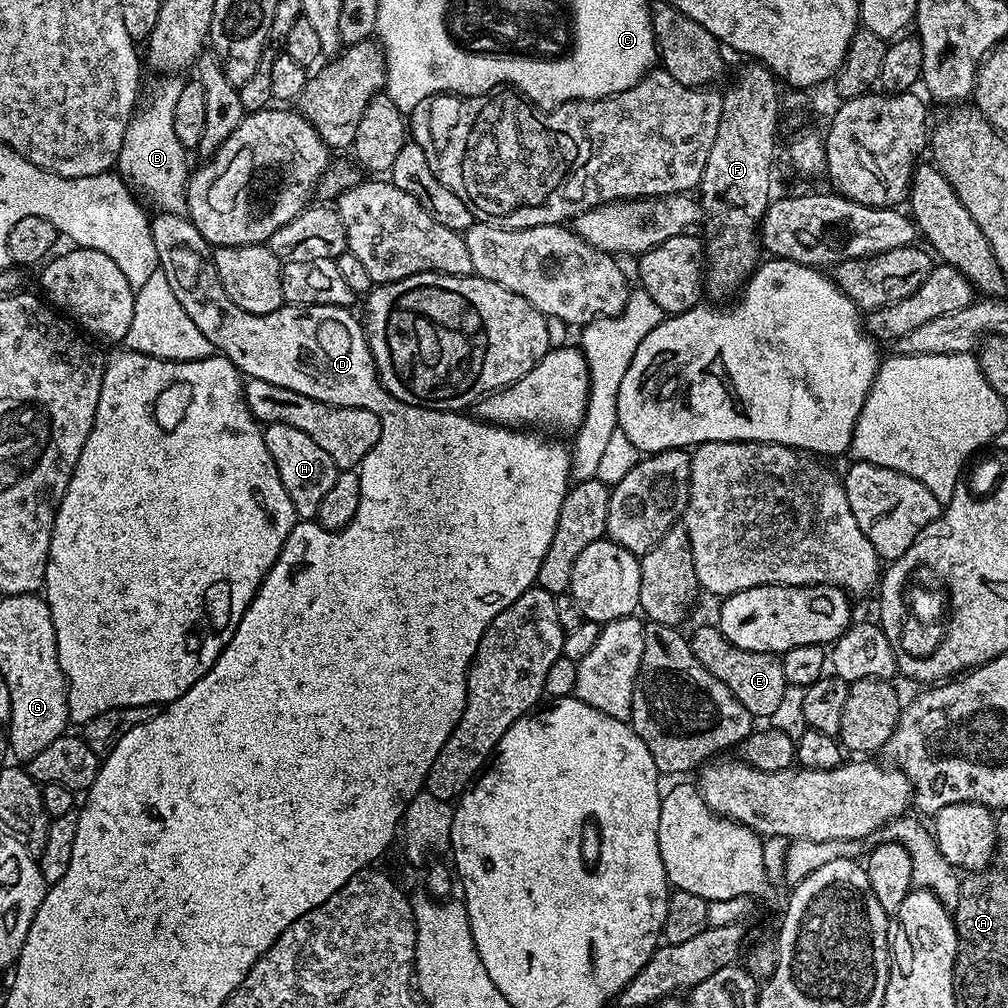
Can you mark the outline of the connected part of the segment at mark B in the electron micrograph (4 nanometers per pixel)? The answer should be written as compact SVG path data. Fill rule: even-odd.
M174 88L162 91L148 111L137 113L129 121L116 163L117 173L129 188L139 195L144 194L154 207L172 212L174 216L181 215L181 211L187 209L187 182L190 178L187 149L184 149L174 131L177 94L178 90Z

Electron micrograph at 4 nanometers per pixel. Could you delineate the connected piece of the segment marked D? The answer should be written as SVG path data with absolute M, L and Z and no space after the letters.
M176 218L172 221L172 229L168 232L168 244L164 242L157 243L156 258L158 266L163 271L168 281L174 285L178 300L182 302L182 308L190 314L190 318L194 318L194 324L198 326L198 330L202 330L202 334L206 334L206 338L212 343L213 349L219 350L223 355L227 356L232 362L244 373L247 377L254 380L261 380L262 382L270 382L274 386L282 386L286 390L294 390L298 394L302 394L306 398L314 398L321 400L323 404L331 404L338 408L361 408L362 410L370 410L377 414L383 414L390 410L398 410L400 401L394 399L380 380L380 373L376 368L376 360L372 357L372 347L368 345L368 338L366 335L366 328L363 323L360 324L351 315L353 314L349 309L339 308L333 304L289 304L285 303L278 310L274 310L270 314L252 314L246 310L239 308L236 303L229 298L226 290L220 281L220 275L216 273L216 263L208 257L210 252L210 245L207 240L202 238L202 234L195 226L195 223L188 218Z

